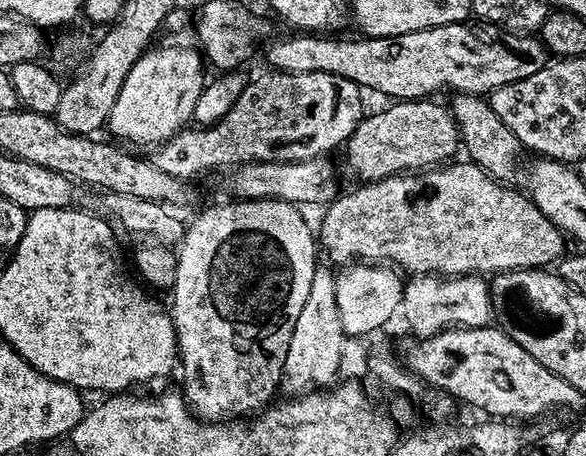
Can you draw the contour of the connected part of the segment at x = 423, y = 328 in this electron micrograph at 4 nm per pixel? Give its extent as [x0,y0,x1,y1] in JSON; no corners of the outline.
[400,273,492,339]

